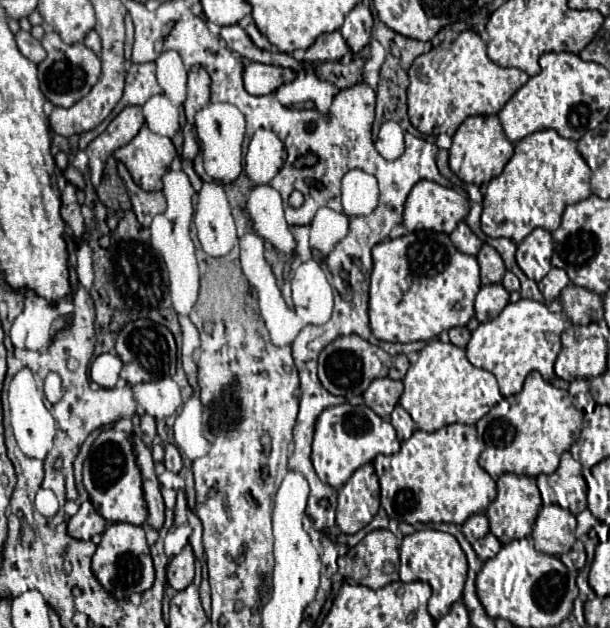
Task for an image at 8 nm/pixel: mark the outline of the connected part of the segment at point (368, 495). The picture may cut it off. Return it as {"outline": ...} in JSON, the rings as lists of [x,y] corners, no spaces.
{"outline":[[[372,464],[360,466],[338,490],[336,524],[344,534],[356,534],[380,508],[380,484]]]}

